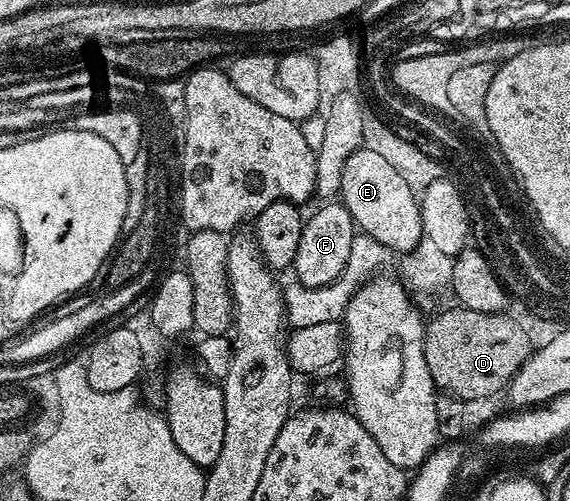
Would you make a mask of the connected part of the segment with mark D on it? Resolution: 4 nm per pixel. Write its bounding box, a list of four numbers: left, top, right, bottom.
[423,308,533,400]

